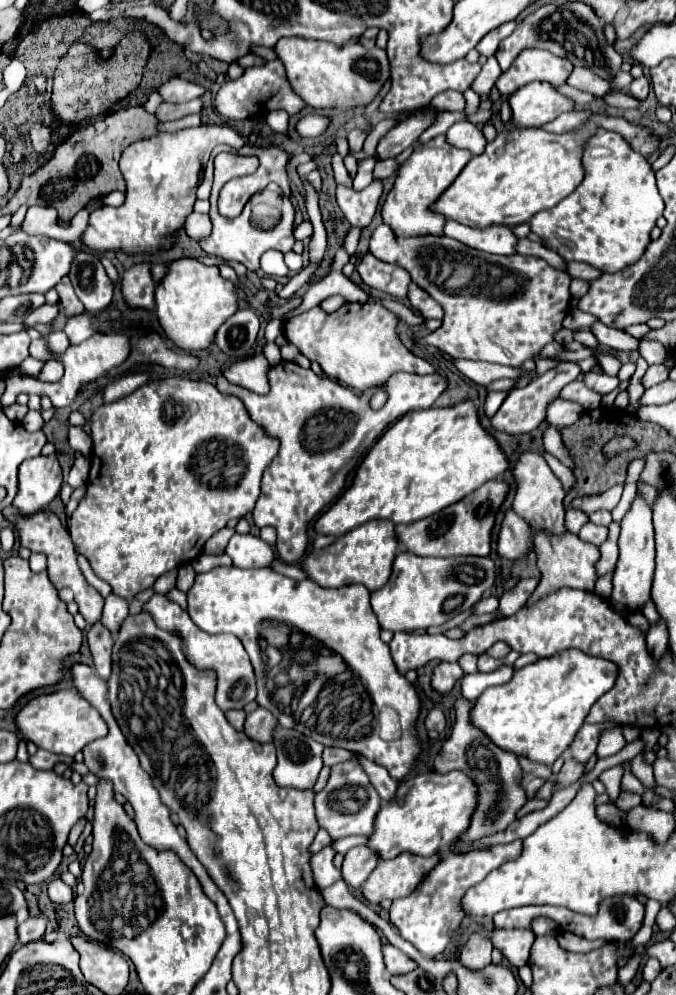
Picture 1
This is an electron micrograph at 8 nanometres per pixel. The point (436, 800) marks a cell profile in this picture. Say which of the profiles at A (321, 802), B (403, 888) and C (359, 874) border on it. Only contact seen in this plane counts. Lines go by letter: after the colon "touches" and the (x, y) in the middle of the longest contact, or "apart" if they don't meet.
A: touches (375, 819)
B: touches (410, 853)
C: touches (375, 850)

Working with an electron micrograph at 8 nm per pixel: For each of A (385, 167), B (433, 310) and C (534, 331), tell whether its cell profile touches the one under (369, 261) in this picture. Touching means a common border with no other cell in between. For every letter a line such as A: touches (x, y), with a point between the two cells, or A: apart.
A: apart
B: touches (407, 290)
C: touches (392, 263)

